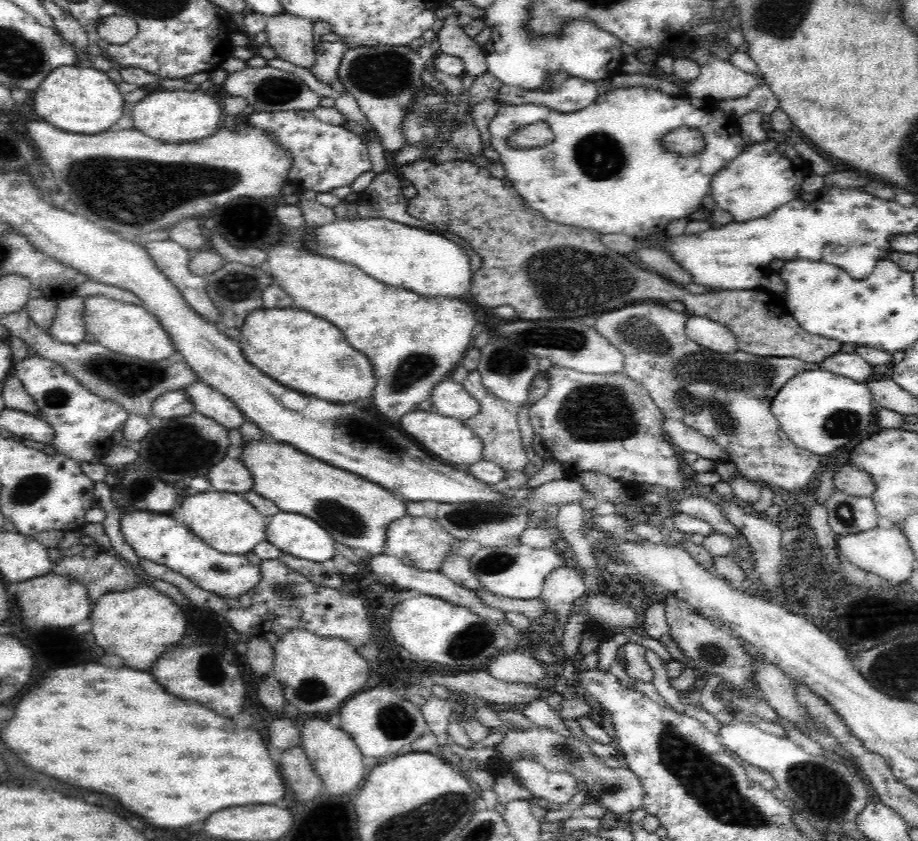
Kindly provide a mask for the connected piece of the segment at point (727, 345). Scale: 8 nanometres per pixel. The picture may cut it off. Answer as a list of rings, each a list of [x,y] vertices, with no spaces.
[[[688,315],[685,324],[685,334],[699,346],[719,353],[739,351],[732,332],[720,323],[708,317]]]

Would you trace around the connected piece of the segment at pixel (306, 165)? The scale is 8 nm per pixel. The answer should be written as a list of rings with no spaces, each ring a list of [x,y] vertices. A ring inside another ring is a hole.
[[[255,111],[248,119],[250,119],[252,127],[262,127],[271,132],[280,147],[284,147],[292,155],[292,168],[290,168],[288,176],[291,176],[291,181],[298,190],[309,188],[317,193],[330,193],[334,188],[350,186],[360,174],[371,170],[368,147],[360,137],[344,126],[326,124],[324,121],[318,120],[312,111]]]

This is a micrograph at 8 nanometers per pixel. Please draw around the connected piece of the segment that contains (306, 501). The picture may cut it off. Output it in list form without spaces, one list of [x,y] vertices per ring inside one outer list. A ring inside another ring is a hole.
[[[269,438],[265,442],[262,442],[261,440],[244,440],[241,449],[242,453],[240,461],[242,461],[244,465],[246,465],[246,468],[250,469],[250,473],[252,473],[253,490],[260,494],[260,496],[264,496],[264,498],[272,500],[272,502],[274,502],[274,504],[276,504],[282,512],[293,512],[315,520],[322,528],[324,528],[324,530],[328,531],[328,534],[330,534],[336,542],[340,542],[340,544],[344,544],[344,546],[349,546],[350,548],[362,548],[362,550],[366,550],[366,552],[371,554],[371,556],[383,554],[384,552],[387,552],[385,543],[388,526],[390,526],[392,522],[402,518],[402,516],[408,515],[408,512],[406,511],[406,502],[402,498],[396,497],[393,493],[389,493],[378,484],[372,484],[368,480],[362,479],[362,476],[352,475],[351,472],[329,466],[329,464],[321,462],[321,460],[317,460],[316,458],[313,458],[313,456],[305,455],[290,444],[280,443]]]

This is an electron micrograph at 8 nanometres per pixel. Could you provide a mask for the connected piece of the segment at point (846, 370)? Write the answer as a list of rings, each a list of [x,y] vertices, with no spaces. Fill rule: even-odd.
[[[843,351],[824,358],[822,362],[817,363],[817,368],[845,376],[860,383],[866,383],[870,376],[880,375],[887,371],[884,367],[871,365],[867,360],[864,360],[864,357],[860,357],[854,352],[845,353]]]

